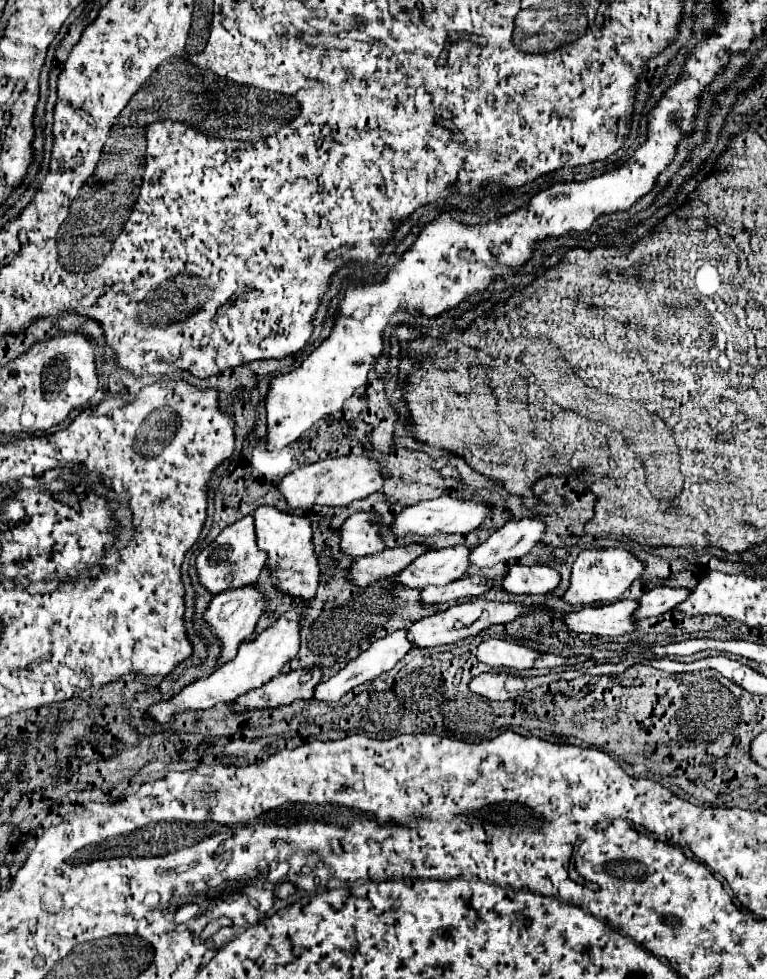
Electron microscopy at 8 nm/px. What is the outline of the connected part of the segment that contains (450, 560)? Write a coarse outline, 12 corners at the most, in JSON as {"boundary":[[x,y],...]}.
{"boundary":[[431,549],[395,581],[423,589],[461,579],[471,549]]}

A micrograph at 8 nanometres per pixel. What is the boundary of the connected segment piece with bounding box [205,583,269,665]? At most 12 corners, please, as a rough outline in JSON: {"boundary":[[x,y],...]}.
{"boundary":[[255,583],[221,591],[205,621],[221,641],[219,665],[235,657],[269,601]]}

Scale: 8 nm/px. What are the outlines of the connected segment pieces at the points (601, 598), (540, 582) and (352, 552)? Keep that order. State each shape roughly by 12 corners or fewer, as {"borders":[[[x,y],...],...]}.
{"borders":[[[585,549],[565,601],[617,601],[645,571],[627,549]],[[513,565],[503,589],[545,595],[561,577],[547,565]],[[353,513],[341,549],[353,559],[385,549],[379,515]]]}

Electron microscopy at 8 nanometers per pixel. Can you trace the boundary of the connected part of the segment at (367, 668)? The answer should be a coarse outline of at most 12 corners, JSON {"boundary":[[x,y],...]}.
{"boundary":[[407,631],[377,639],[315,699],[339,701],[349,689],[391,671],[413,645]]}

